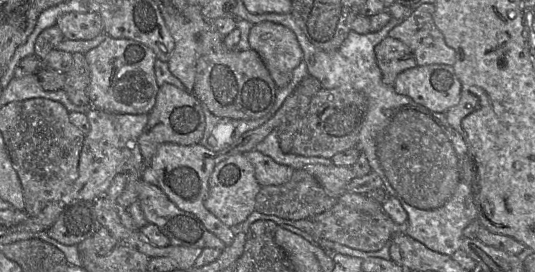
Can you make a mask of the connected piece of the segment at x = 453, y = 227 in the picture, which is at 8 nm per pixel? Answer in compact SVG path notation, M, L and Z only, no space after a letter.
M391 18L378 32L358 34L350 31L342 45L331 52L318 49L304 34L297 34L300 47L306 53L307 63L302 60L293 70L291 81L285 87L277 89L270 112L252 120L228 119L214 115L201 104L205 130L199 143L210 151L229 147L244 133L271 119L308 75L318 79L324 89L341 87L360 91L367 98L368 111L356 148L366 156L372 171L379 175L383 188L390 196L397 198L407 212L407 223L402 227L404 232L429 249L452 256L461 250L463 230L478 219L474 194L474 163L468 145L450 126L445 113L433 112L408 96L398 94L393 86L383 83L375 47L400 23L400 20Z

